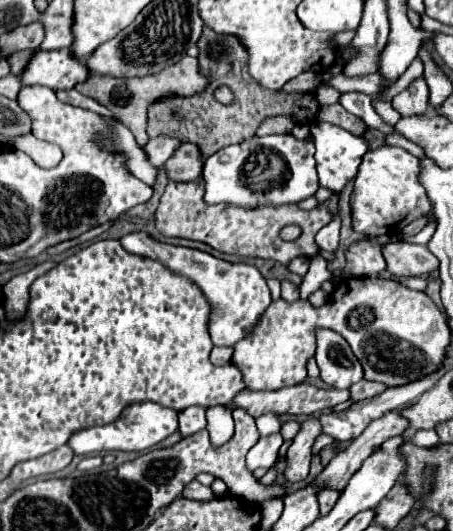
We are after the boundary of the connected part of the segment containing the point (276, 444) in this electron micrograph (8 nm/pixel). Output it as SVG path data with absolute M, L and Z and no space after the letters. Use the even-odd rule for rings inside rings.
M271 434L267 438L259 438L257 444L247 452L247 468L255 472L257 468L271 468L277 462L277 450L281 448L281 434Z

